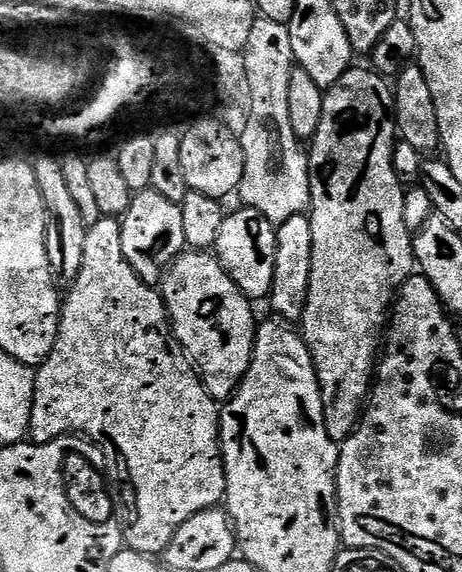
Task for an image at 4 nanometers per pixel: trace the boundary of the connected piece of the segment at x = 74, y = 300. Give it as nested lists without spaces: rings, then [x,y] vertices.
[[[102,217],[95,225],[89,226],[86,230],[86,238],[84,239],[84,259],[80,263],[80,275],[76,275],[74,284],[69,290],[70,293],[65,294],[64,304],[60,309],[60,316],[58,318],[58,338],[52,347],[52,351],[48,355],[48,359],[43,361],[41,365],[37,366],[34,375],[34,402],[32,403],[32,415],[30,416],[30,431],[29,436],[32,438],[35,445],[47,445],[49,441],[57,441],[65,438],[65,433],[87,433],[104,452],[110,456],[110,461],[114,464],[114,485],[112,481],[112,496],[116,506],[116,521],[117,524],[122,526],[122,536],[124,538],[124,545],[127,549],[135,549],[137,553],[145,553],[147,555],[160,555],[170,546],[170,541],[176,535],[178,528],[184,523],[188,523],[188,519],[192,519],[192,515],[196,515],[205,509],[215,508],[225,498],[226,495],[226,469],[222,466],[222,446],[220,444],[220,405],[210,396],[210,392],[202,385],[201,376],[192,364],[189,357],[186,356],[185,349],[178,344],[177,340],[172,339],[172,326],[170,318],[166,312],[166,303],[162,299],[161,292],[153,285],[145,285],[140,279],[140,275],[136,275],[136,271],[132,271],[132,266],[128,264],[128,259],[124,259],[124,246],[120,243],[120,231],[122,230],[122,223],[116,217]]]

